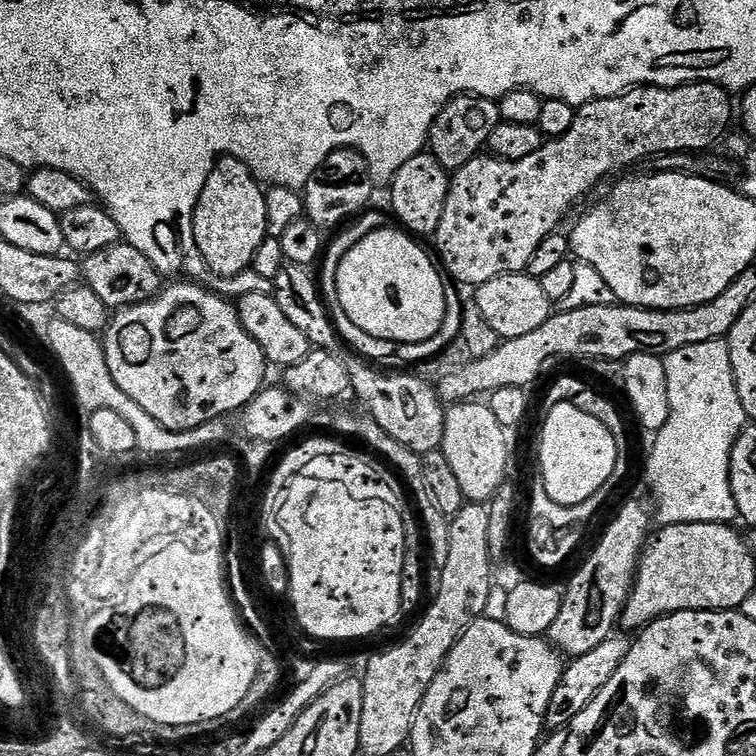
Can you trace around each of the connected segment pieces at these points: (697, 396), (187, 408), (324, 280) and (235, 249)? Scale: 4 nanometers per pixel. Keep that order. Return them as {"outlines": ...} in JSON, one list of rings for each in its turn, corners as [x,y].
{"outlines":[[[[724,340],[698,342],[694,346],[667,353],[663,361],[670,398],[670,418],[666,418],[666,426],[655,433],[653,440],[656,441],[648,456],[648,480],[652,483],[652,496],[656,499],[655,515],[661,525],[735,521],[738,515],[731,489],[731,452],[736,439],[749,423],[749,418],[742,406],[742,398],[738,398],[738,386],[734,382],[727,343]]],[[[172,282],[169,284],[172,285],[169,288],[167,285],[154,299],[141,304],[131,304],[129,308],[119,309],[111,317],[110,323],[103,333],[102,343],[106,354],[106,366],[110,366],[110,374],[114,378],[114,382],[118,382],[119,388],[125,394],[130,394],[130,398],[134,398],[134,402],[138,402],[138,406],[142,406],[142,410],[146,410],[146,414],[150,414],[150,418],[154,418],[162,427],[175,432],[189,432],[195,428],[201,428],[204,424],[219,421],[221,419],[219,416],[228,416],[231,412],[239,413],[244,409],[265,387],[266,361],[258,342],[254,342],[254,338],[250,338],[250,334],[244,329],[237,305],[231,299],[222,297],[217,292],[203,288],[201,284],[195,282]]],[[[360,214],[351,222],[345,223],[343,227],[335,233],[336,237],[327,241],[326,247],[322,253],[322,263],[319,265],[320,274],[318,273],[319,290],[322,293],[323,301],[327,305],[327,311],[331,317],[335,330],[339,339],[344,344],[348,343],[353,353],[359,354],[368,362],[376,362],[374,360],[384,360],[387,356],[392,356],[395,352],[400,352],[400,356],[406,363],[412,364],[415,360],[428,360],[431,356],[440,356],[441,353],[448,348],[449,345],[455,343],[460,338],[460,327],[462,326],[462,310],[463,304],[459,302],[449,303],[446,310],[446,318],[442,322],[442,330],[438,330],[438,334],[434,334],[434,338],[426,338],[426,342],[418,342],[417,344],[401,344],[396,345],[389,340],[382,338],[374,338],[374,334],[366,334],[366,330],[362,330],[358,326],[354,326],[354,322],[350,322],[350,317],[342,310],[342,302],[338,302],[338,286],[336,285],[336,271],[342,259],[348,251],[358,242],[362,242],[362,238],[366,238],[366,234],[376,231],[378,227],[377,221],[374,222],[368,217],[368,214]]],[[[233,156],[217,160],[194,210],[194,242],[212,275],[243,276],[251,269],[258,246],[268,236],[264,193],[246,162]]]]}

